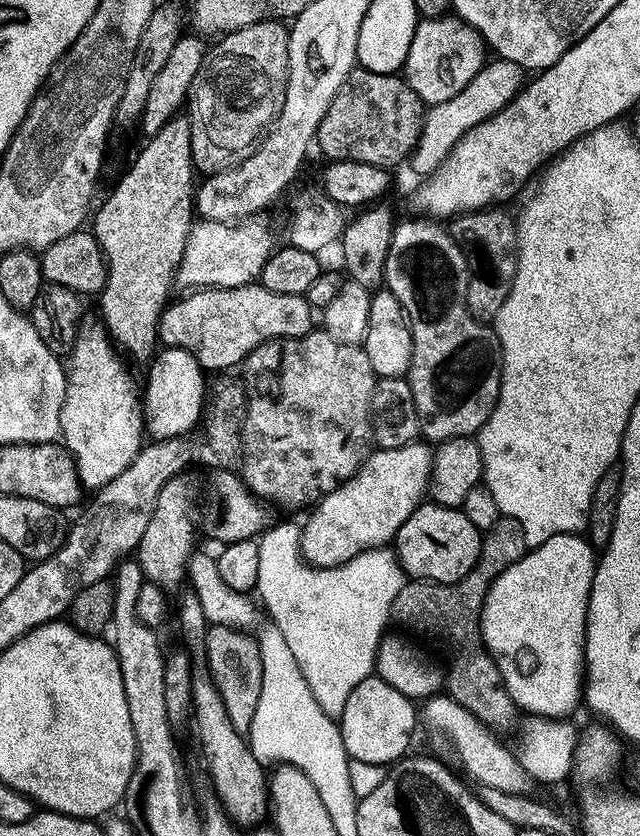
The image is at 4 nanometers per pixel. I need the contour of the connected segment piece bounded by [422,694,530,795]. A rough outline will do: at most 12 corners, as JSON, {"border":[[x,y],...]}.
{"border":[[448,694],[423,701],[463,775],[506,794],[529,791],[519,755]]}

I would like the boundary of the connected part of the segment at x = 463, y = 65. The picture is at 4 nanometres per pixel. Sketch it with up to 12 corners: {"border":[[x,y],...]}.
{"border":[[421,19],[402,69],[425,105],[454,98],[486,65],[480,33]]}

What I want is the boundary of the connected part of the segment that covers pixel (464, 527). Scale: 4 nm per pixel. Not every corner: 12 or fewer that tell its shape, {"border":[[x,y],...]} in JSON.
{"border":[[422,502],[396,531],[413,580],[452,584],[482,534],[460,508]]}

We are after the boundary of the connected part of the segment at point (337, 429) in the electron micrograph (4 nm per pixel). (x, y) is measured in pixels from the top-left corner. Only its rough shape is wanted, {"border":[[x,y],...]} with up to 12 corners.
{"border":[[327,330],[259,344],[238,472],[315,505],[374,448],[378,379]]}

